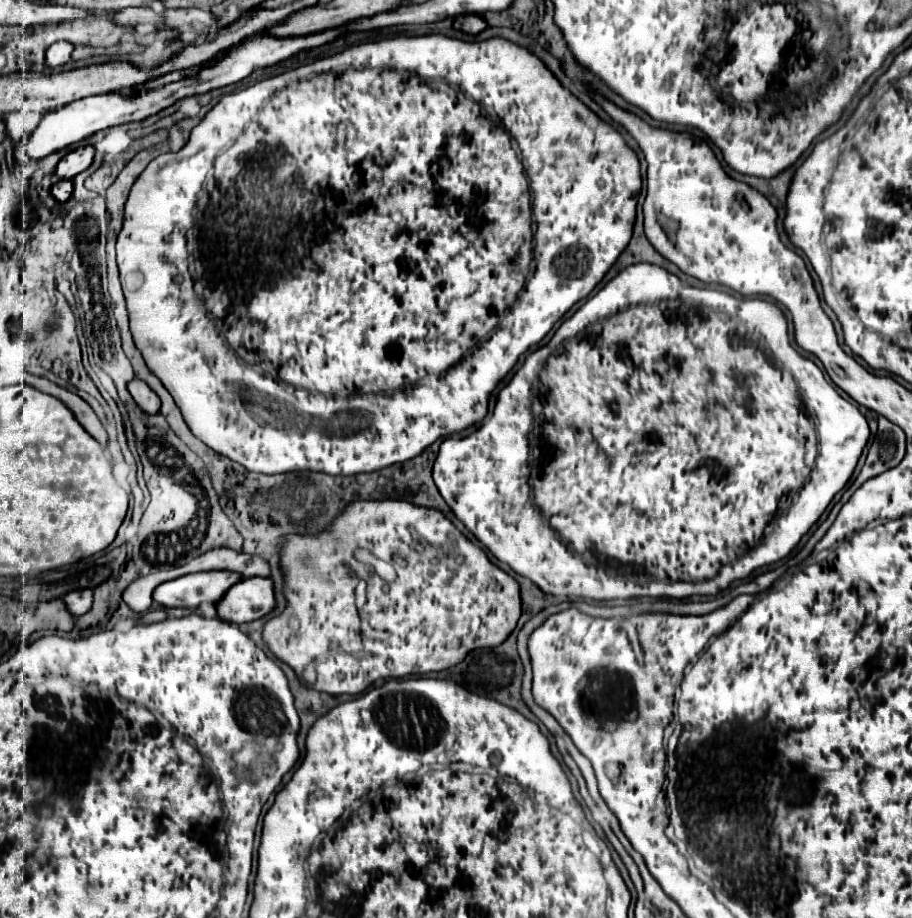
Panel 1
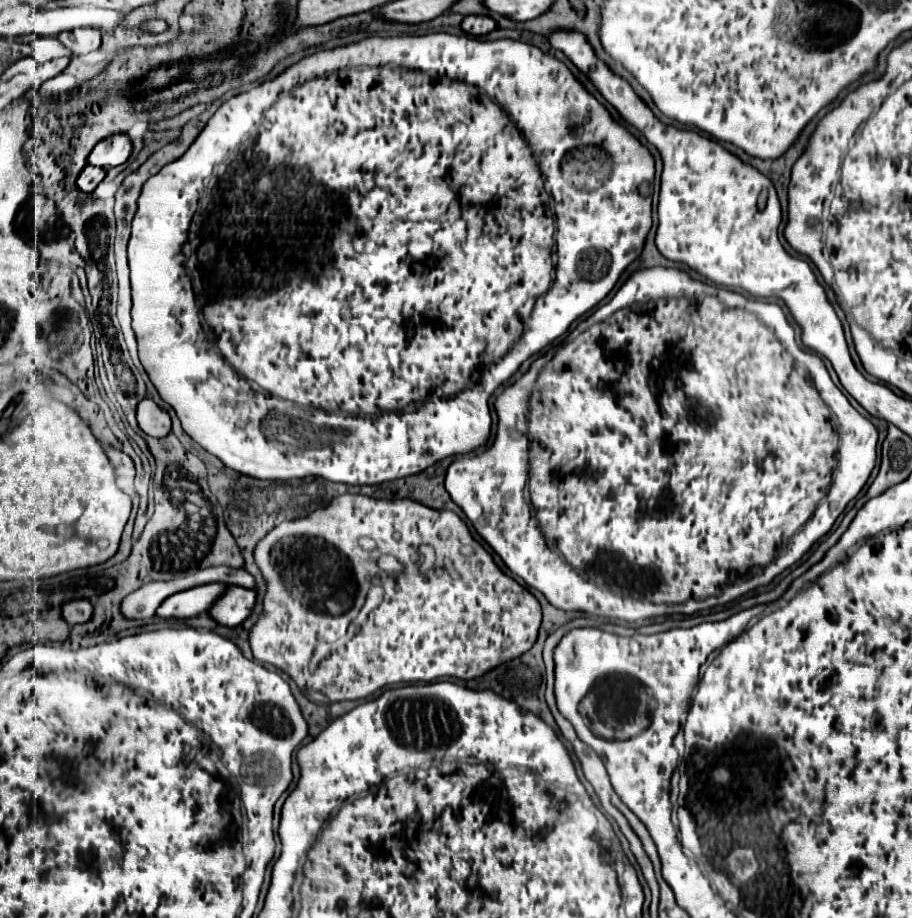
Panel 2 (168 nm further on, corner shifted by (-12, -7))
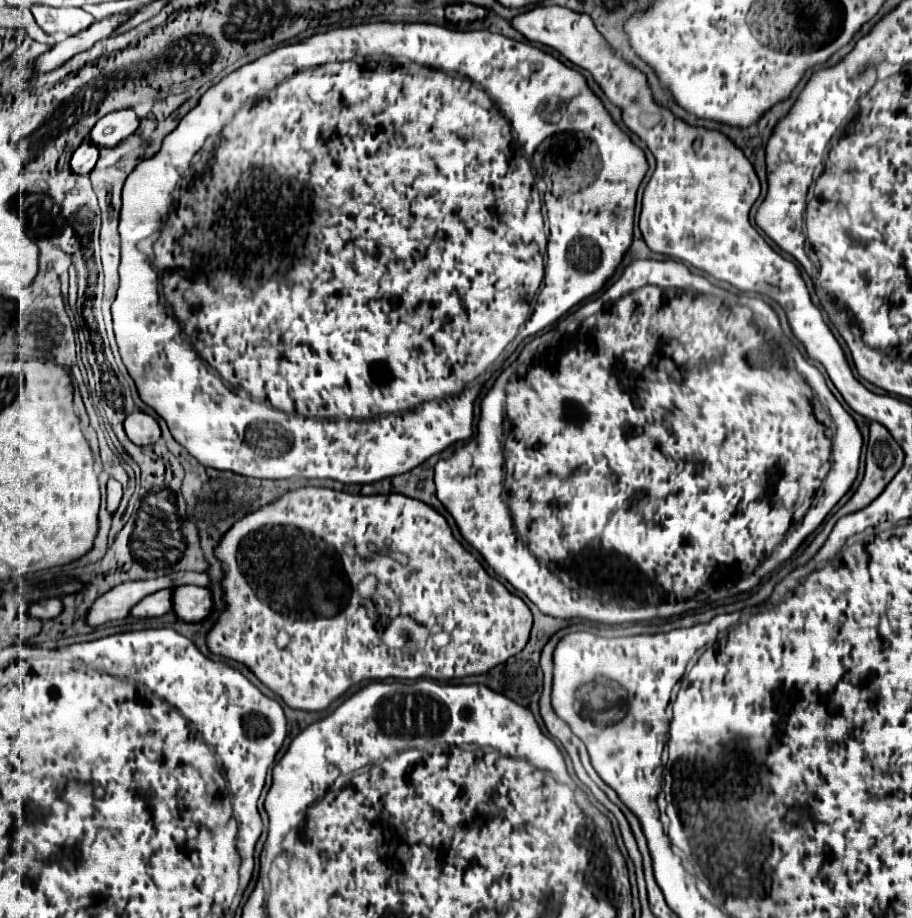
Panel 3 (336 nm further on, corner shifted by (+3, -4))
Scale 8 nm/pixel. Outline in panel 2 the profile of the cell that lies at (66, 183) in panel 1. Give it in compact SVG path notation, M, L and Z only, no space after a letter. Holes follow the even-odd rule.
M86 166L84 170L82 170L82 174L78 176L78 182L76 182L76 186L82 190L82 192L94 192L94 188L104 180L104 176L106 176L106 172L102 172L102 170L96 170L96 168L92 168L92 166Z

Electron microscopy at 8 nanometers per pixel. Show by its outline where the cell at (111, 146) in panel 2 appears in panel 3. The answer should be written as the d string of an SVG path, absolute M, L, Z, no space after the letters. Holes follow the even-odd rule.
M121 109L99 119L89 137L99 147L115 147L119 141L135 133L137 127L139 127L139 117L135 115L135 111Z

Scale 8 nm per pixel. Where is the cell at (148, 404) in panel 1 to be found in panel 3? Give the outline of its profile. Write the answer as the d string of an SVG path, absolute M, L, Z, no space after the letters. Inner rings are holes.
M135 411L125 419L125 433L135 445L153 445L161 437L161 429L151 415Z

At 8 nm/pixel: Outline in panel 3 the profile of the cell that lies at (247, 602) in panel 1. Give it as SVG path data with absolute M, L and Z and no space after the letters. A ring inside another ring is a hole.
M193 585L173 587L171 601L173 601L175 615L187 623L197 623L205 619L213 607L211 591L205 587L193 587Z

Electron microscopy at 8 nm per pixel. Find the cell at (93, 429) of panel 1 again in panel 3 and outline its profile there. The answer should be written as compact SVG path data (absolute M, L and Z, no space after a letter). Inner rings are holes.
M111 479L109 485L107 485L107 511L109 511L111 515L117 511L119 503L121 503L119 499L121 499L121 485Z

